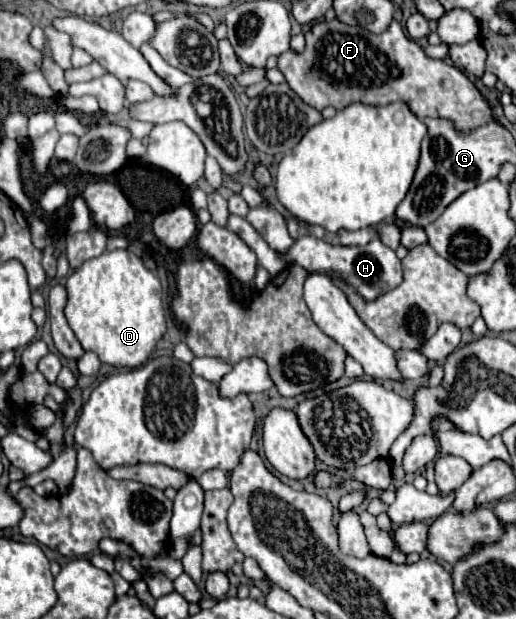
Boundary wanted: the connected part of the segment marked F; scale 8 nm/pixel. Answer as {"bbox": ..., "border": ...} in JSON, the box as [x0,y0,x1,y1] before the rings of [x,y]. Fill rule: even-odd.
{"bbox":[278,19,494,131],"border":[[[338,19],[316,23],[306,31],[304,53],[282,53],[278,69],[284,73],[290,89],[318,111],[328,105],[344,109],[356,101],[368,105],[406,101],[420,119],[450,119],[458,131],[474,131],[474,127],[494,121],[492,107],[474,83],[460,69],[426,57],[422,47],[404,35],[398,19],[392,19],[390,27],[380,35],[344,25]]]}

